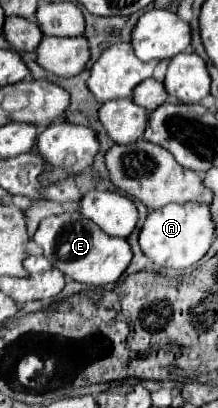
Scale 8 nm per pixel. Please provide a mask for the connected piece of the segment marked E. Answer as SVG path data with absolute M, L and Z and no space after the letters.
M78 209L72 213L60 213L42 219L38 231L34 233L34 241L42 247L44 257L66 277L94 287L116 285L132 261L132 247L126 237L106 235L100 231L100 227L96 227L96 223L84 219Z

